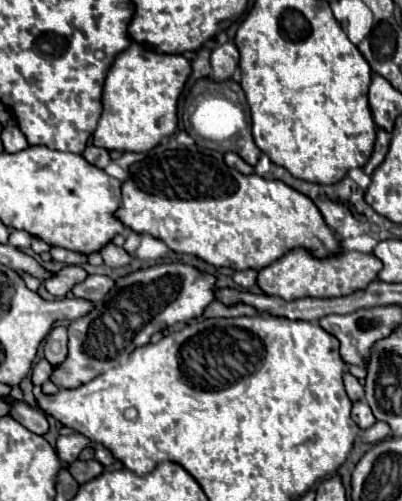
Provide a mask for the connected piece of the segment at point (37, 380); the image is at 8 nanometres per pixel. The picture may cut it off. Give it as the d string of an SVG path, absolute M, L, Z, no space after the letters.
M41 360L41 362L37 362L37 364L35 364L31 380L33 380L33 384L43 384L45 380L49 380L49 378L51 378L51 374L53 374L51 364L49 364L47 360Z

